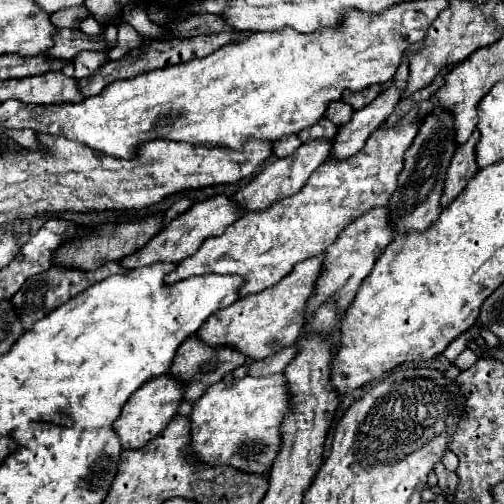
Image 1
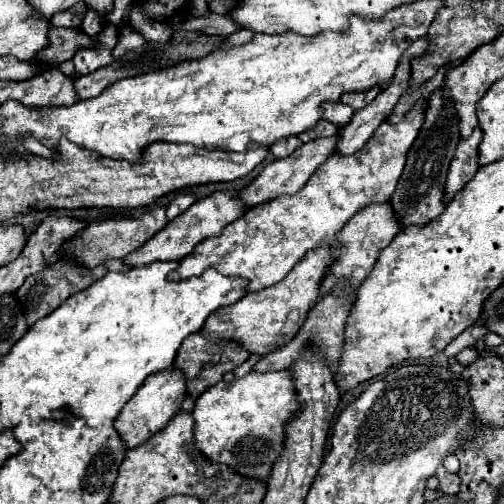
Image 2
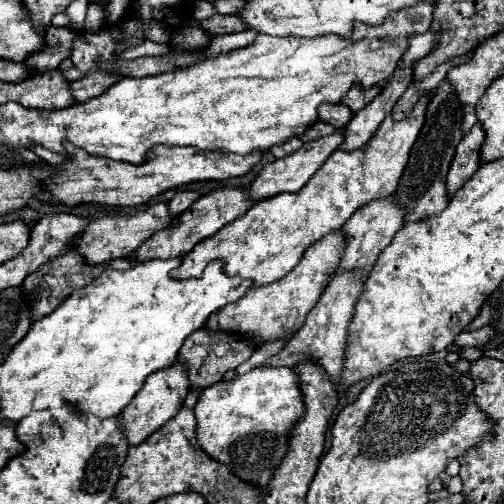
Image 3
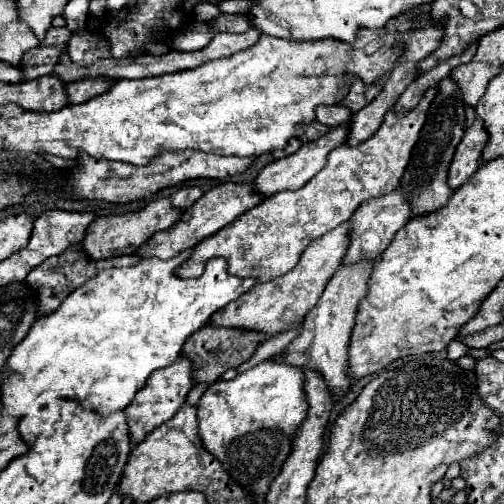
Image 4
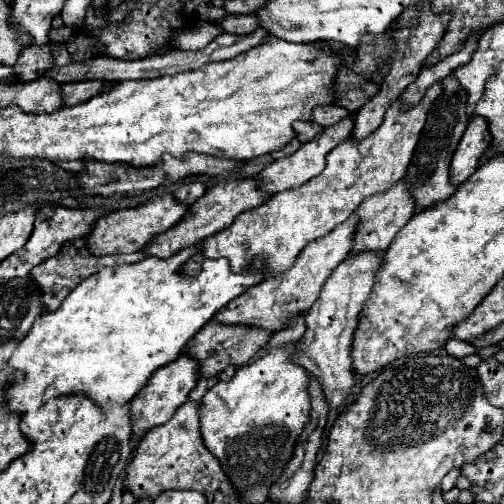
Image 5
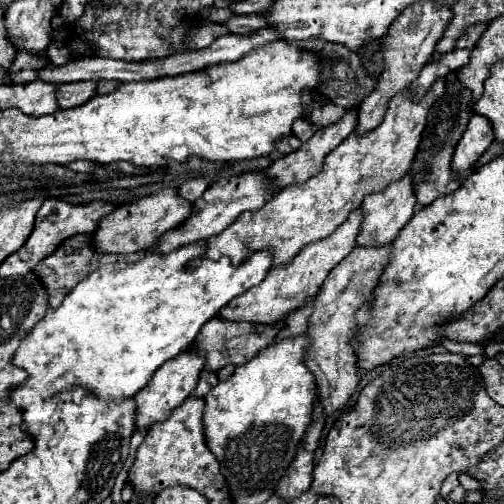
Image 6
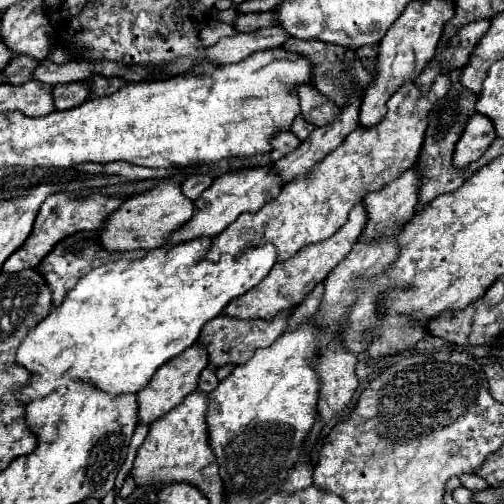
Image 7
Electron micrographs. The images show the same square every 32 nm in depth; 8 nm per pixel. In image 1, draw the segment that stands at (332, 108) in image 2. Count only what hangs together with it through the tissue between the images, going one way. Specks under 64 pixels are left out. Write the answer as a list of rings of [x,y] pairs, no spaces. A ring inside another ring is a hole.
[[[334,102],[334,104],[330,104],[330,106],[326,108],[326,118],[328,118],[330,122],[334,122],[336,126],[344,126],[344,124],[350,120],[352,112],[354,112],[354,110],[352,110],[350,104]]]

